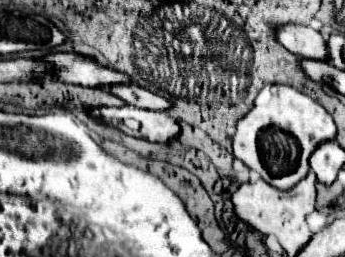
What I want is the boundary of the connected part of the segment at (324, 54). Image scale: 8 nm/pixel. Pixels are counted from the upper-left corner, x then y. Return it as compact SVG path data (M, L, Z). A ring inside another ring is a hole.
M280 26L276 30L276 38L280 44L284 44L286 50L292 54L306 58L306 60L328 60L328 46L320 32L308 28L308 26Z

